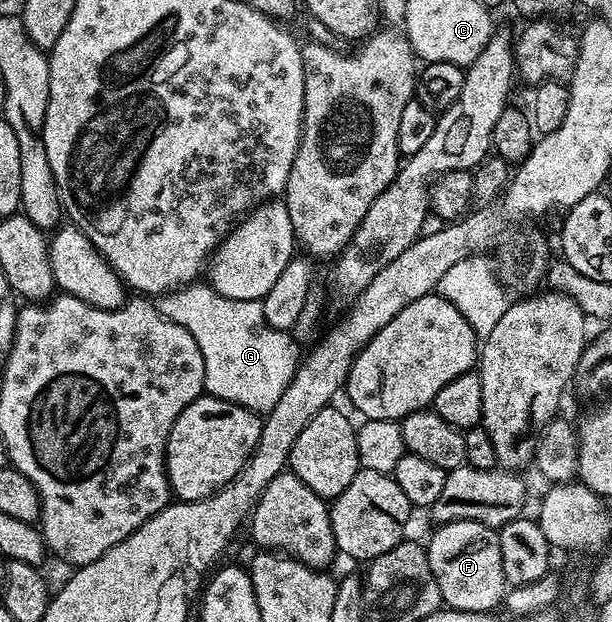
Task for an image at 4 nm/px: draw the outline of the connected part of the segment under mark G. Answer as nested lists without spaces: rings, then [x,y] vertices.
[[[190,285],[167,291],[156,300],[159,313],[183,325],[203,353],[205,391],[243,405],[248,411],[267,413],[277,404],[297,371],[299,354],[293,335],[274,331],[265,321],[265,308],[255,299],[223,297],[212,286]]]

